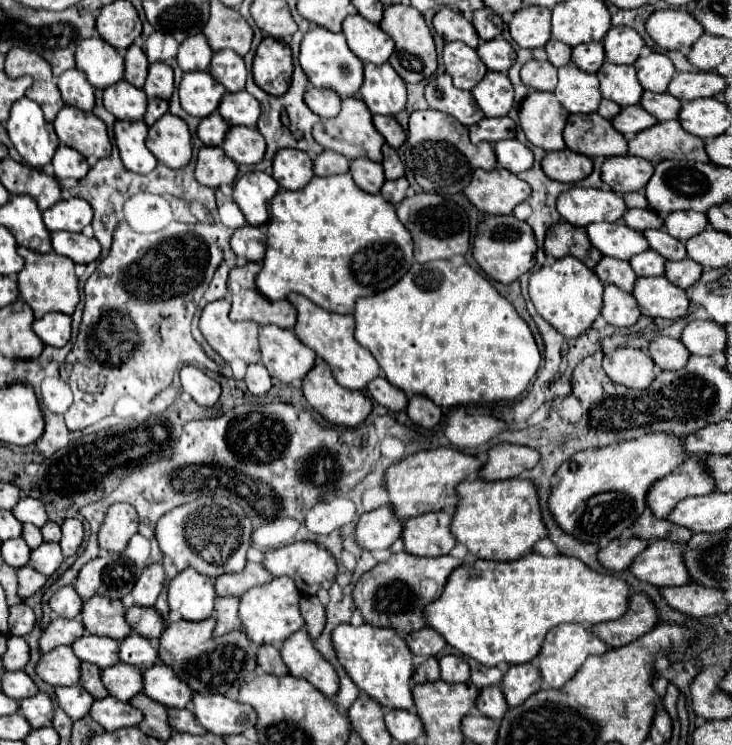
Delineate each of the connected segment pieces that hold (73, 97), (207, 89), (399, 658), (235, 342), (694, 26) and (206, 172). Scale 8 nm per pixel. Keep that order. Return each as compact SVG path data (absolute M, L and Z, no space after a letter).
M70 69L58 77L58 89L66 105L78 107L84 113L90 113L94 107L94 89L90 87L86 75L78 69Z
M206 71L184 73L180 81L180 103L182 109L192 117L208 117L220 103L224 87L212 79Z
M342 623L332 631L332 641L338 653L338 661L352 677L352 681L360 687L360 691L368 693L386 709L412 709L412 675L414 675L414 661L412 651L406 647L406 641L398 631L390 627L374 627L362 623L354 627L350 623Z
M226 299L208 303L200 315L200 331L208 345L226 361L242 359L248 365L260 361L258 325L254 321L234 323L228 317L230 303Z
M662 9L654 11L646 21L648 35L662 49L690 49L698 37L704 33L704 27L686 11Z
M202 147L196 159L196 181L204 187L220 187L224 183L232 185L238 173L238 165L226 157L220 147Z

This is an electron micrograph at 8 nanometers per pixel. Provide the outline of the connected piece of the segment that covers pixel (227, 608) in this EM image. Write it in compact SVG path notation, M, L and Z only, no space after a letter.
M218 597L216 599L216 629L214 635L224 635L234 629L242 629L238 619L238 597Z

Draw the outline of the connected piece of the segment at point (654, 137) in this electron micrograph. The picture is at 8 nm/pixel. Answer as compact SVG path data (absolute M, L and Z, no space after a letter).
M662 121L628 139L628 153L660 163L662 159L708 161L704 141L686 133L678 121Z

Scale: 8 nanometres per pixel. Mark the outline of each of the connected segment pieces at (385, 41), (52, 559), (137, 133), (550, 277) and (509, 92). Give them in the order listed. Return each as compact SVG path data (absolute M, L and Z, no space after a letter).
M350 15L342 21L342 33L346 35L350 51L364 63L382 65L394 51L394 41L378 25L360 15Z
M42 543L38 549L32 551L30 557L30 565L44 575L52 575L62 565L62 561L64 555L58 543Z
M116 121L114 123L114 139L116 139L116 145L118 145L118 151L120 151L120 157L122 157L122 163L128 171L132 173L150 173L158 161L156 157L146 149L144 145L144 139L146 139L146 133L148 133L148 127L144 121Z
M562 257L540 267L528 281L528 295L536 311L566 337L578 337L592 327L594 319L601 314L602 289L602 281L594 275L594 271L580 263L580 259L572 257Z
M488 71L484 79L472 89L472 95L486 117L508 115L514 101L514 89L508 75L496 71Z

